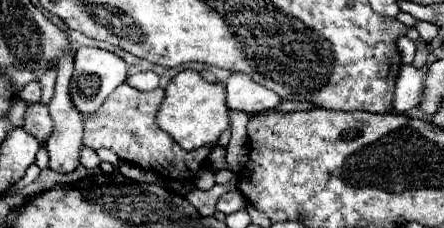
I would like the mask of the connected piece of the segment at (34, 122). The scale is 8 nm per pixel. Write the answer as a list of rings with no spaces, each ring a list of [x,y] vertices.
[[[41,104],[29,106],[25,114],[25,130],[31,136],[35,136],[41,144],[45,144],[45,140],[51,136],[51,130],[53,130],[53,122],[47,106],[41,106]]]

